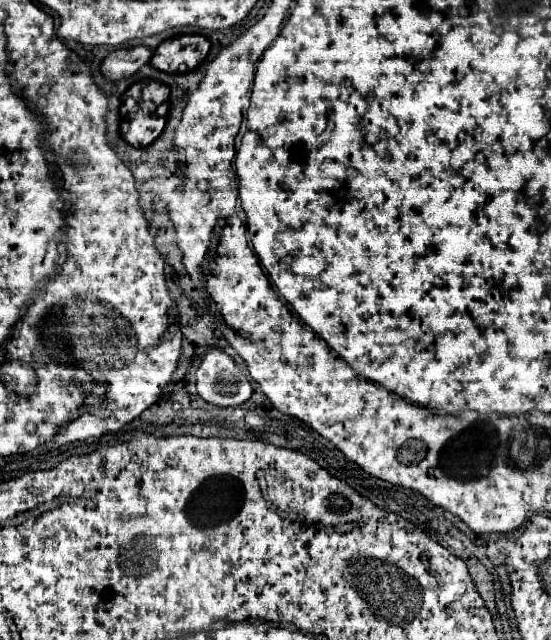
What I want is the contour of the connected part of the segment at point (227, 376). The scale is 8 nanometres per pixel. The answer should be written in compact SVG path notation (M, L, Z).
M210 350L198 372L196 372L196 386L198 386L198 394L208 402L208 404L214 404L214 406L238 406L238 404L244 404L250 396L252 396L252 386L250 382L246 380L246 376L240 374L238 366L234 364L234 360L224 354L222 350Z

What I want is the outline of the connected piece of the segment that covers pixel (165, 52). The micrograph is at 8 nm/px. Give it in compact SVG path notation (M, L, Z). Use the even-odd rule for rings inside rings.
M184 34L170 40L164 40L152 54L148 62L156 70L168 74L186 74L194 72L206 58L210 42L200 34Z

